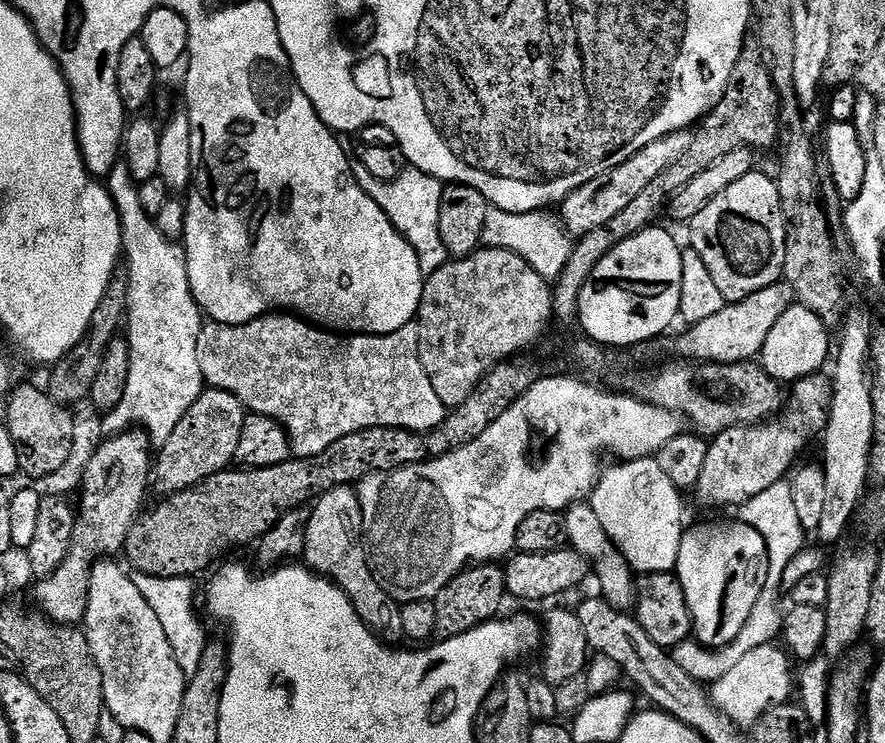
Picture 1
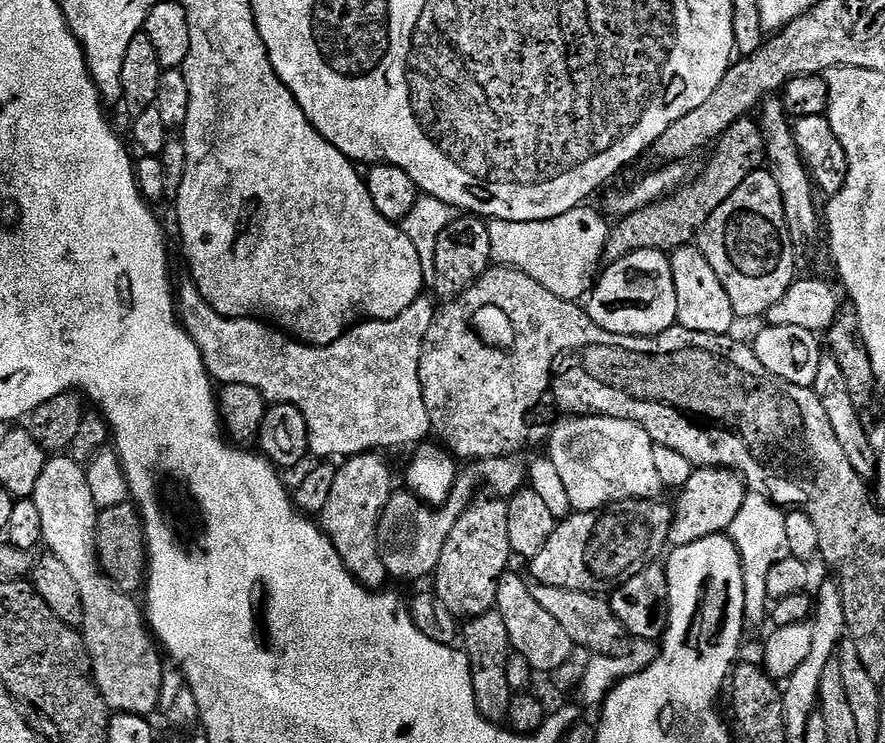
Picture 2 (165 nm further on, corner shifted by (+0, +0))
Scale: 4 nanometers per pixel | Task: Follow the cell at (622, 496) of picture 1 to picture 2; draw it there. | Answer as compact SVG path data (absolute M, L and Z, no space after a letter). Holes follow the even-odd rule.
M572 414L567 418L553 426L546 456L558 469L573 510L596 512L623 500L650 500L661 495L662 485L654 466L654 444L642 426L591 414Z

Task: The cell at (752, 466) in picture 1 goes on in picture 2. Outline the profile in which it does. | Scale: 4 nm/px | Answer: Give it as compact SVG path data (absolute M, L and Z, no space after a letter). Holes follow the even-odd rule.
M696 468L690 482L674 500L672 525L668 535L668 544L672 548L690 546L690 542L702 542L707 536L719 536L727 533L734 522L738 510L742 510L742 502L746 495L744 477L730 468Z

